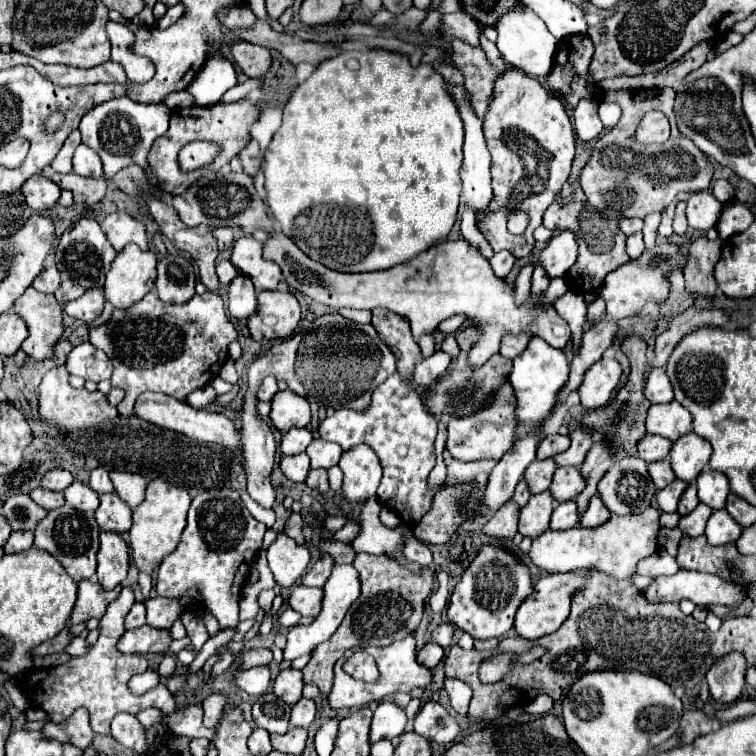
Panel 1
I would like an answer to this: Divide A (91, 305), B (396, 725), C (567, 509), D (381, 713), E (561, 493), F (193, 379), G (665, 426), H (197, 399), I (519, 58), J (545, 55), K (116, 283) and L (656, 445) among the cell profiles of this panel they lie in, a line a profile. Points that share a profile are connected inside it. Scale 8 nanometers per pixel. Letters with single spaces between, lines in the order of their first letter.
A
B D
C
E
F
G
H
I J
K
L

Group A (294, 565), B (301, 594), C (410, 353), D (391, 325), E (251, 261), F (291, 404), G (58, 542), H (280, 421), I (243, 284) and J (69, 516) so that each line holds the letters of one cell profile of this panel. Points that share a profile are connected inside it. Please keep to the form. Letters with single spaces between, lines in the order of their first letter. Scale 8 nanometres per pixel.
A
B
C D
E
F H
G J
I

